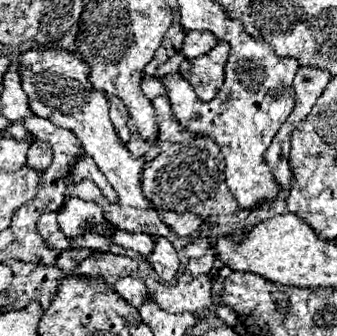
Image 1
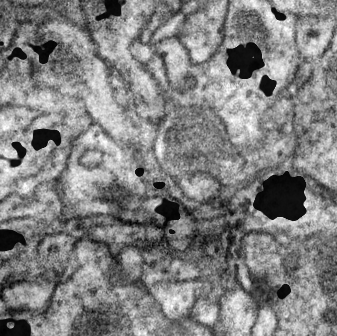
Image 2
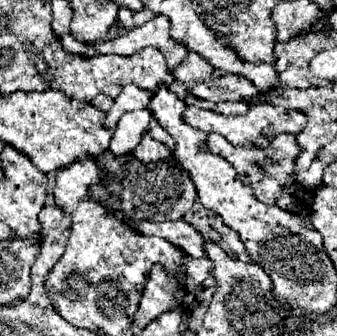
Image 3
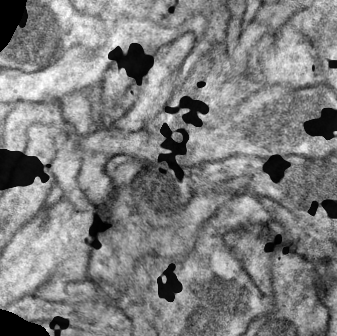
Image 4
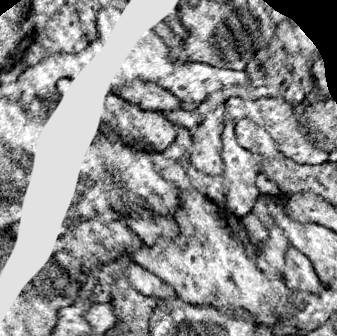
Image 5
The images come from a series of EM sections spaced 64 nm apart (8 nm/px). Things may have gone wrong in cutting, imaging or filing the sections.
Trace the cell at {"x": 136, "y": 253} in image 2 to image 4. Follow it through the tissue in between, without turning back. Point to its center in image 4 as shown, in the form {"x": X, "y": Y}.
{"x": 76, "y": 105}

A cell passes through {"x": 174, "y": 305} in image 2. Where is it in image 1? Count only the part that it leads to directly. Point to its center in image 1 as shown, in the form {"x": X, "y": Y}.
{"x": 168, "y": 330}

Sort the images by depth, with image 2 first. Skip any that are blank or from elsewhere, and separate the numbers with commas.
2, 1, 3, 4, 5

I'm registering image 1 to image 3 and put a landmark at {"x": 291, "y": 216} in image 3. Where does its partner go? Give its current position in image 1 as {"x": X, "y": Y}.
{"x": 57, "y": 125}

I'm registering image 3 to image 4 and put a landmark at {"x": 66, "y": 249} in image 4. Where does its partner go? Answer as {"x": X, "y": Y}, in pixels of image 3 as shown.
{"x": 60, "y": 145}

